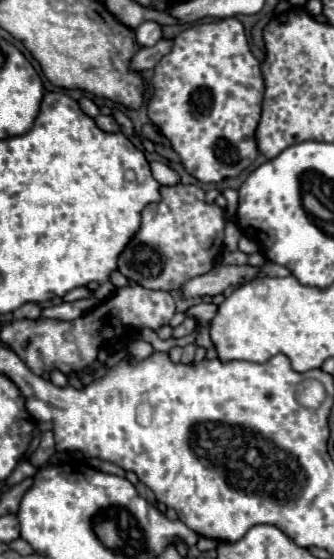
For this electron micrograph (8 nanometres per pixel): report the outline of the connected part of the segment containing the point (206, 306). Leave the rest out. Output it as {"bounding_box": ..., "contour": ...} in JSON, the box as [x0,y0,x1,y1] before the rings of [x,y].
{"bounding_box":[186,302,218,328],"contour":[[[202,302],[202,304],[194,306],[194,308],[190,308],[186,314],[188,314],[188,316],[196,316],[196,318],[200,320],[200,328],[202,328],[206,322],[210,322],[210,320],[214,318],[216,310],[218,310],[216,304],[212,304],[212,302]]]}

